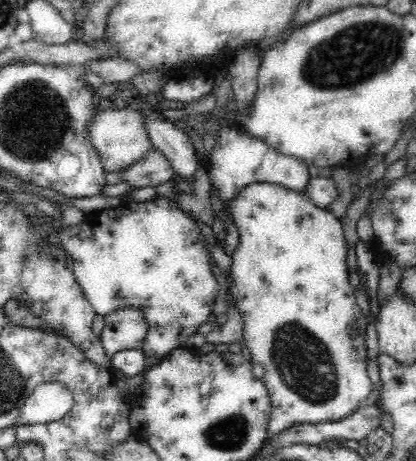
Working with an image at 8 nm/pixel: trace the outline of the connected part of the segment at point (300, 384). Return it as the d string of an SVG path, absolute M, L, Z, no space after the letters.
M254 183L239 190L238 196L232 200L231 213L234 214L239 232L239 244L232 256L232 284L236 295L237 309L244 320L245 345L252 353L252 363L260 364L266 369L263 383L271 396L272 410L267 422L267 438L280 434L283 430L297 424L318 424L322 422L338 422L357 412L364 405L372 386L368 375L368 349L366 347L366 317L362 315L356 304L353 286L349 283L349 271L346 266L347 247L342 236L342 222L330 210L322 209L308 199L303 193L285 189L272 183Z

